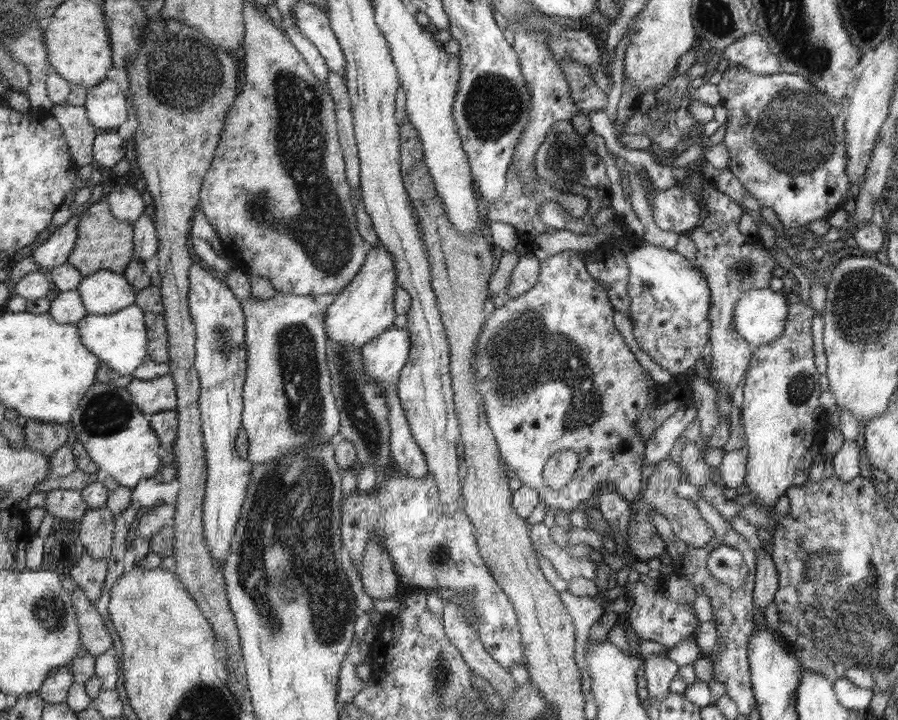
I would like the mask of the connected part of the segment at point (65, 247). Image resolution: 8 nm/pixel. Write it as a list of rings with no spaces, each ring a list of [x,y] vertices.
[[[72,215],[69,221],[32,252],[32,261],[48,271],[68,262],[77,244],[79,222],[80,215]]]

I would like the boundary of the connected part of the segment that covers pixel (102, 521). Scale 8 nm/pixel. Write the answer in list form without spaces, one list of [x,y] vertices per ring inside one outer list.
[[[105,506],[89,509],[79,521],[78,538],[87,553],[96,559],[107,559],[111,553],[115,515]]]

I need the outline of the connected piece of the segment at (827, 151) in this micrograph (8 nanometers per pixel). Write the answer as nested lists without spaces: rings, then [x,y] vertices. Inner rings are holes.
[[[739,65],[725,66],[717,85],[721,102],[727,110],[723,143],[730,152],[728,170],[758,200],[759,206],[774,210],[784,227],[797,228],[812,220],[828,220],[828,214],[836,210],[852,186],[848,173],[846,126],[842,116],[845,104],[831,101],[807,77],[794,73],[762,76]]]

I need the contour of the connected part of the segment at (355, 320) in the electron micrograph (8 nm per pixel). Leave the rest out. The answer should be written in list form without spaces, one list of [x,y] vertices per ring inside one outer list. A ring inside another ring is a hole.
[[[378,242],[378,245],[370,248],[369,257],[357,277],[345,291],[336,296],[334,303],[326,308],[324,321],[328,344],[338,342],[345,348],[361,347],[388,331],[397,316],[394,313],[394,290],[398,287],[397,280],[394,254]]]

